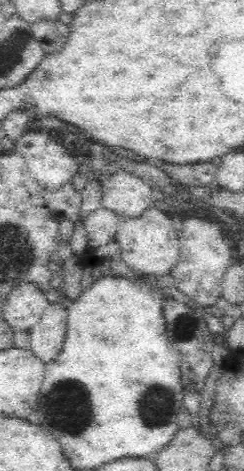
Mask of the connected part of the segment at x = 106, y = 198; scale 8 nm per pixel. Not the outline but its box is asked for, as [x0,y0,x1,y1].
[98,172,155,219]

